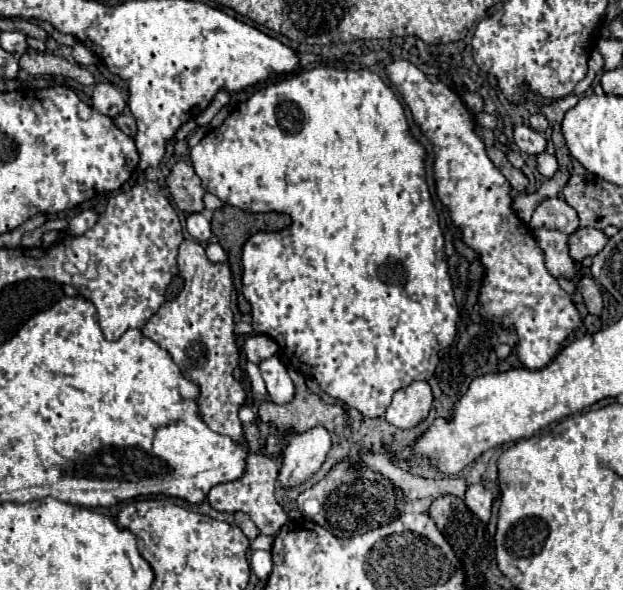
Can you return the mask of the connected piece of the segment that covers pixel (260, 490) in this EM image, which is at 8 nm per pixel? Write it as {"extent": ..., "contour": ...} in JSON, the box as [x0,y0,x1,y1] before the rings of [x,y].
{"extent":[208,454,288,536],"contour":[[[248,454],[244,476],[240,476],[240,480],[236,480],[236,482],[216,484],[208,492],[208,504],[218,512],[238,512],[238,510],[242,510],[250,516],[250,520],[258,526],[258,530],[262,534],[276,536],[276,532],[288,522],[286,510],[274,498],[274,484],[276,484],[278,468],[280,468],[278,462],[274,462],[272,458],[266,458],[262,454]]]}

